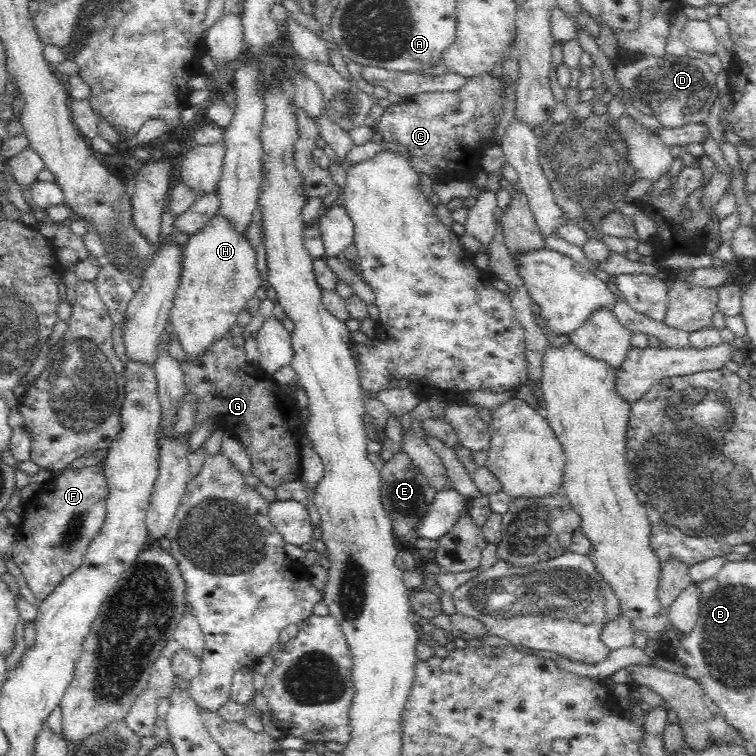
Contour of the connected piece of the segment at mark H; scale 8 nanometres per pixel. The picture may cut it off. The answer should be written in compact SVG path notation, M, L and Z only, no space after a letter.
M219 208L205 228L190 237L181 250L181 276L169 322L187 358L196 360L214 340L220 339L237 323L238 314L245 310L244 306L251 298L256 298L256 291L261 285L255 247L245 234L232 227Z

